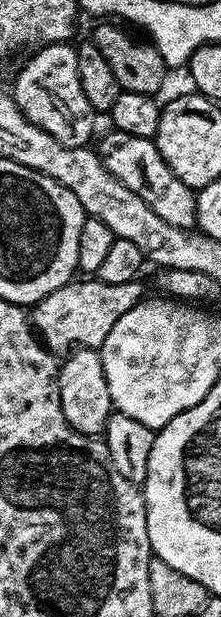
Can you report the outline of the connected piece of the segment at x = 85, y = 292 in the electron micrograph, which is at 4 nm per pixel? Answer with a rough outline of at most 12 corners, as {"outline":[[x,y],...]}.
{"outline":[[79,279],[30,309],[52,353],[102,349],[145,296],[139,280]]}

